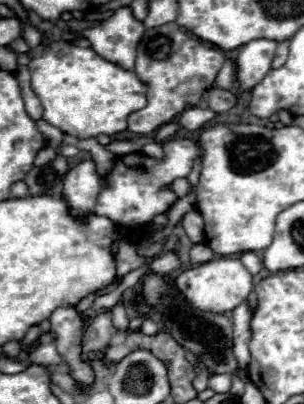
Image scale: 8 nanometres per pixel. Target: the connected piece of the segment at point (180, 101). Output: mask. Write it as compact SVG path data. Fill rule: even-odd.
M175 22L145 30L137 46L135 74L147 86L147 106L129 114L127 130L133 134L151 134L159 126L179 116L183 110L199 106L203 92L213 86L223 62L223 50L187 36L187 32L181 30Z

